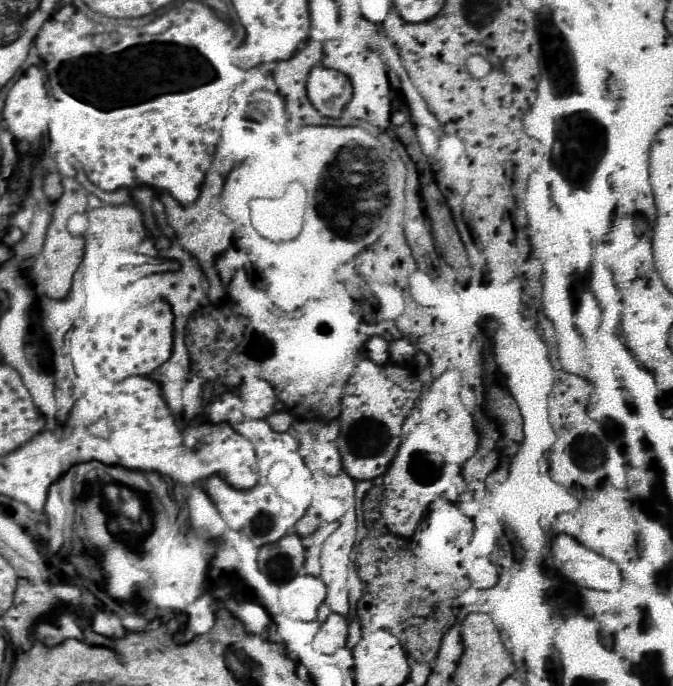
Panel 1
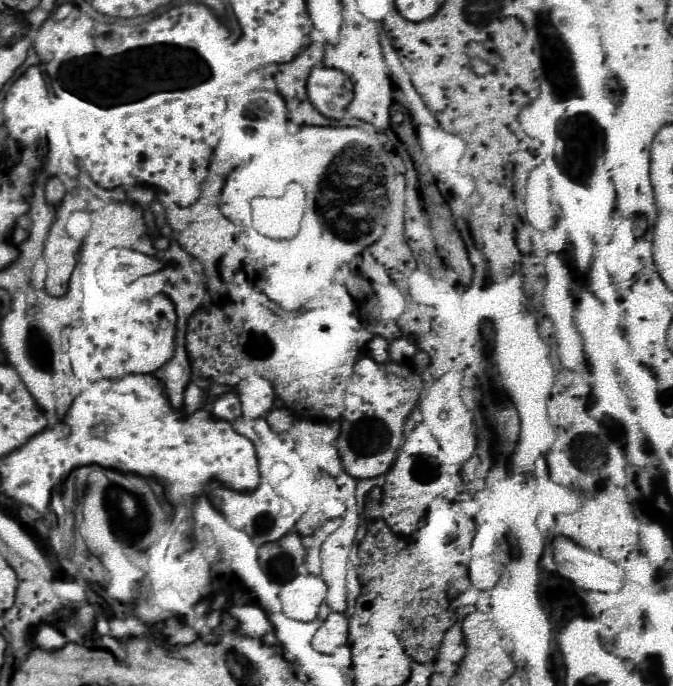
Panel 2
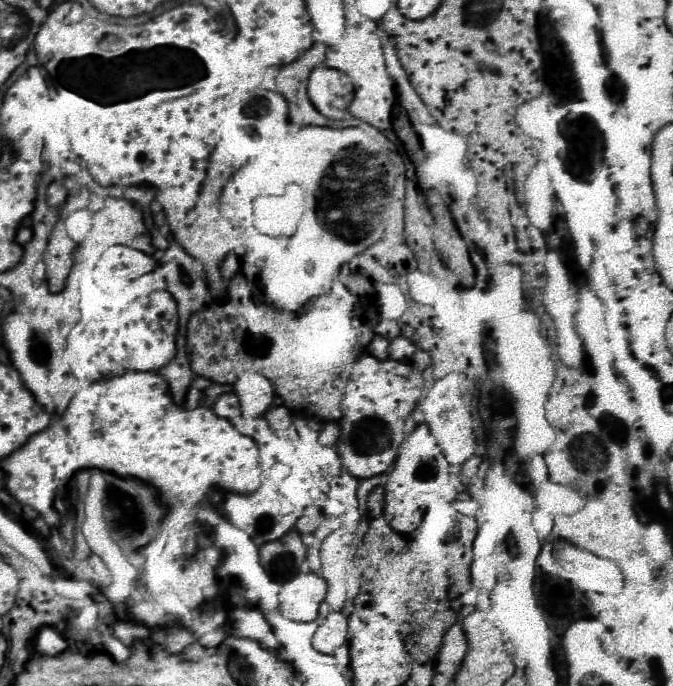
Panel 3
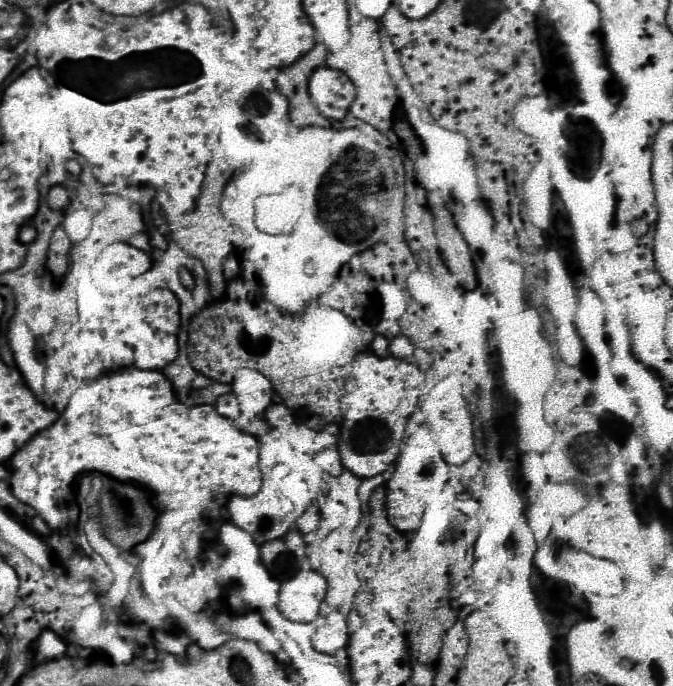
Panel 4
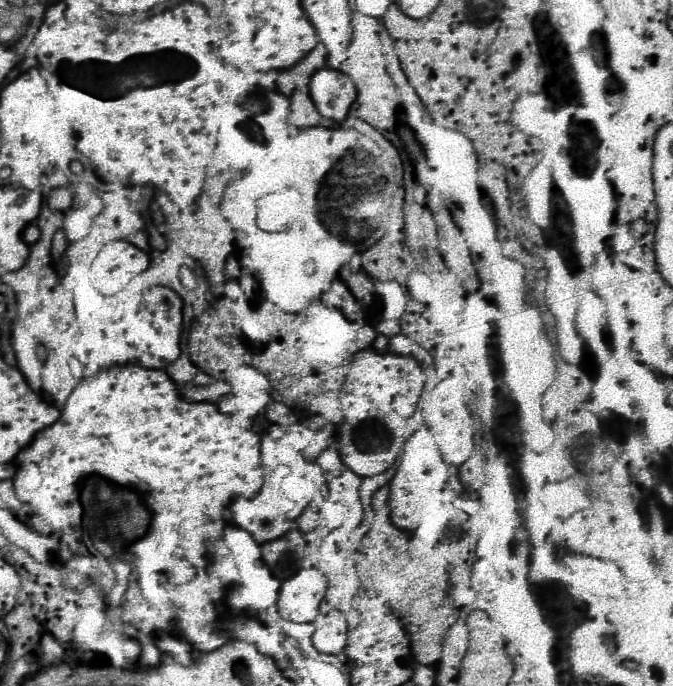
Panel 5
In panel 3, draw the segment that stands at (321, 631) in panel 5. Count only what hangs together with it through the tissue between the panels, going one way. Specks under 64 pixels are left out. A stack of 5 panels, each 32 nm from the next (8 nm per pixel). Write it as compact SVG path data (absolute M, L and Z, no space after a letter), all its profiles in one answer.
M326 602L320 604L320 626L311 638L311 645L322 654L332 654L338 646L348 644L348 620L340 612L330 612Z

